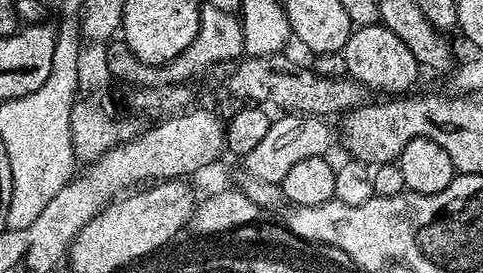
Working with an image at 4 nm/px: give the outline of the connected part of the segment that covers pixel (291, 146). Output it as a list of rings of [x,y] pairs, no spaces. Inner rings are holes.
[[[286,112],[275,117],[271,121],[268,132],[260,139],[260,144],[252,148],[252,152],[244,155],[246,162],[245,173],[256,180],[265,182],[276,182],[281,184],[284,176],[288,176],[288,171],[300,160],[312,160],[313,158],[327,157],[336,146],[336,134],[330,131],[330,126],[325,117],[311,116],[309,114],[299,114],[297,112]]]

